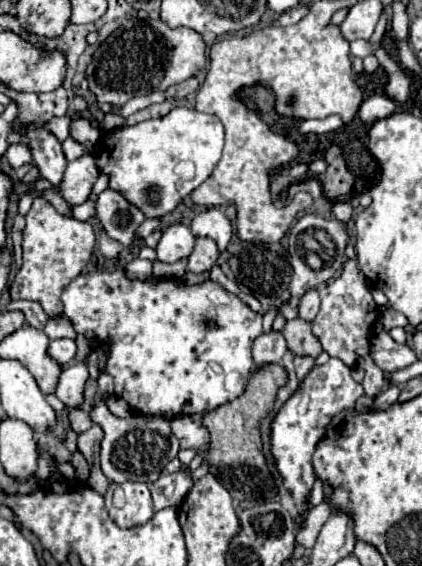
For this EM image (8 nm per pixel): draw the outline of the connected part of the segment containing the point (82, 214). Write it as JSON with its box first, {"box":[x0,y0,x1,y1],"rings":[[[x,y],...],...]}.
{"box":[72,201,96,221],"rings":[[[86,201],[78,207],[72,207],[72,217],[76,217],[78,221],[86,221],[86,219],[94,217],[94,213],[96,213],[96,203],[94,201]]]}

